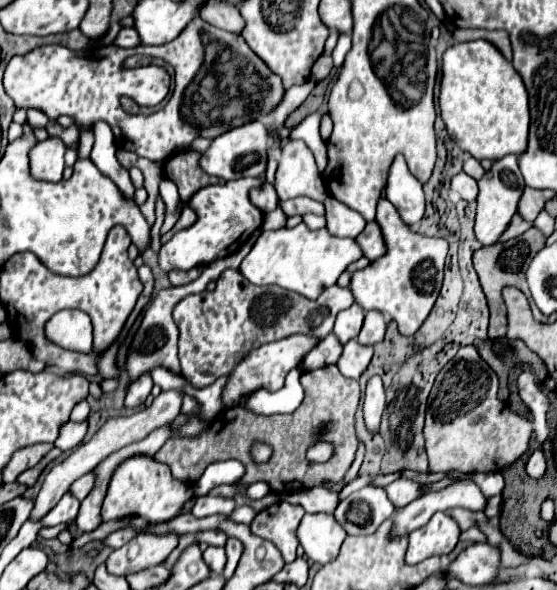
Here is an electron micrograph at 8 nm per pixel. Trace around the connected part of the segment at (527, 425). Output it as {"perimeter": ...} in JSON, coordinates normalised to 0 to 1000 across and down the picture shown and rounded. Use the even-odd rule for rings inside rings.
{"perimeter":[[[828,586],[820,603],[792,624],[777,668],[781,671],[767,688],[759,729],[774,800],[896,800],[899,793],[921,786],[946,763],[957,722],[946,708],[917,698],[914,688],[892,675],[892,634],[874,620],[874,614],[864,610],[853,586]]]}

